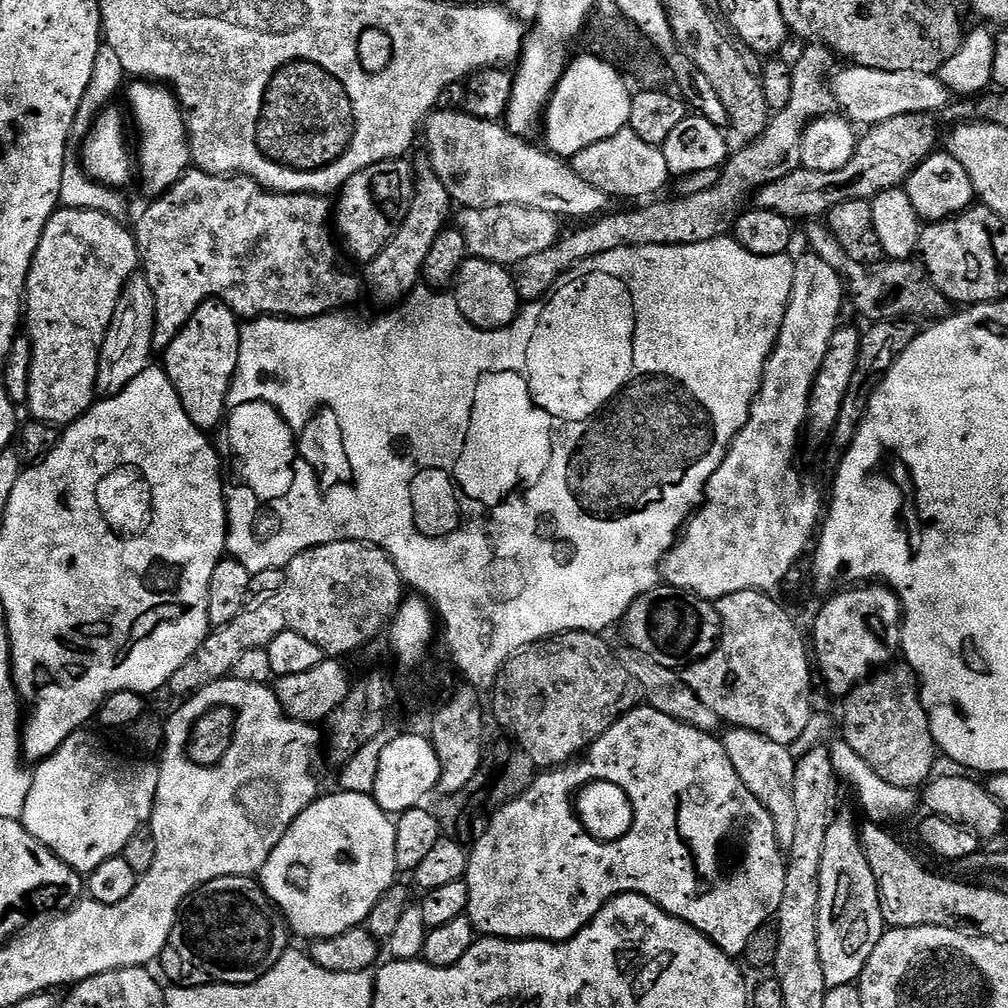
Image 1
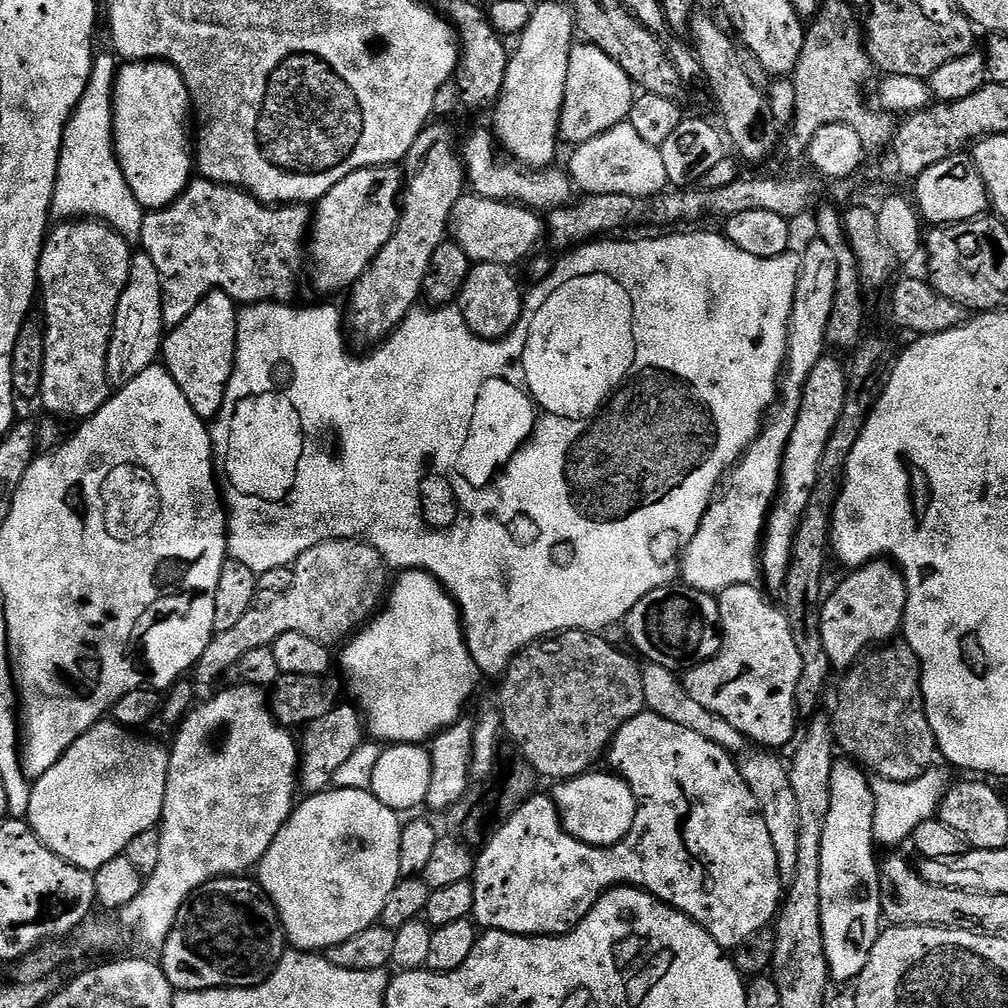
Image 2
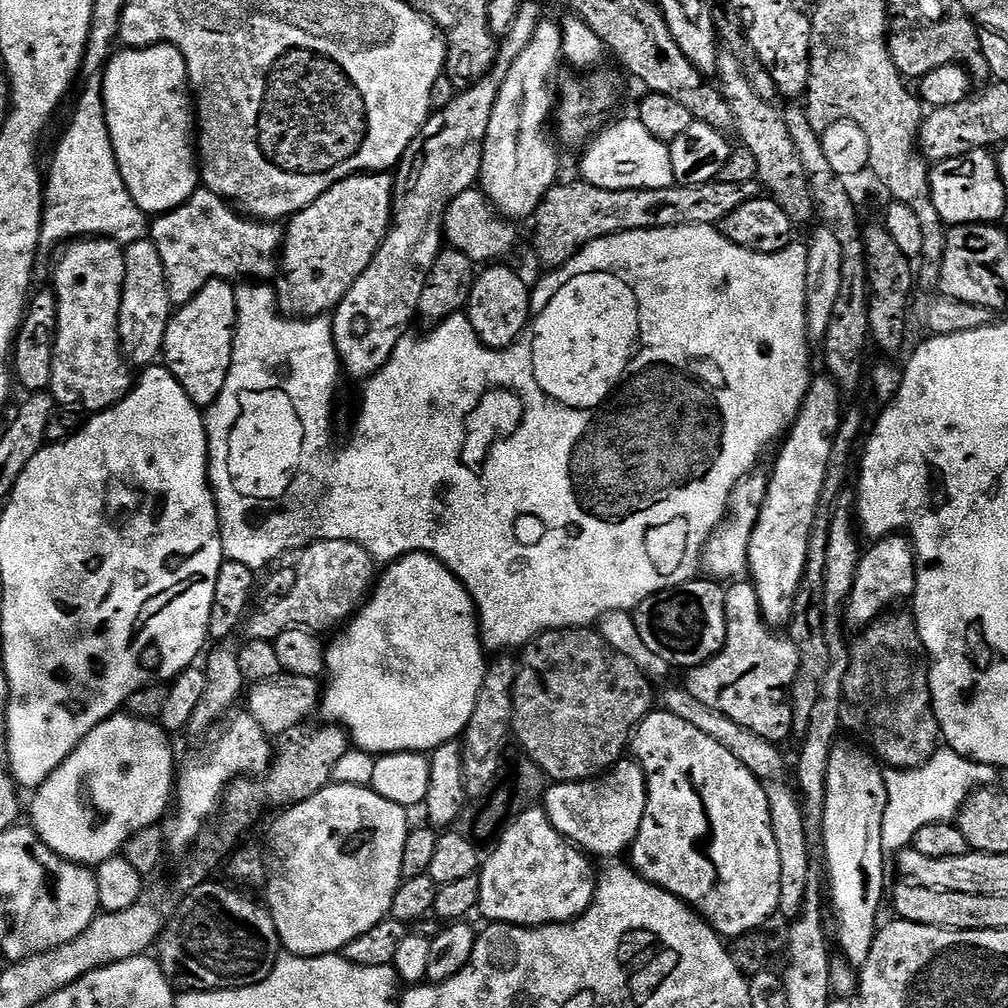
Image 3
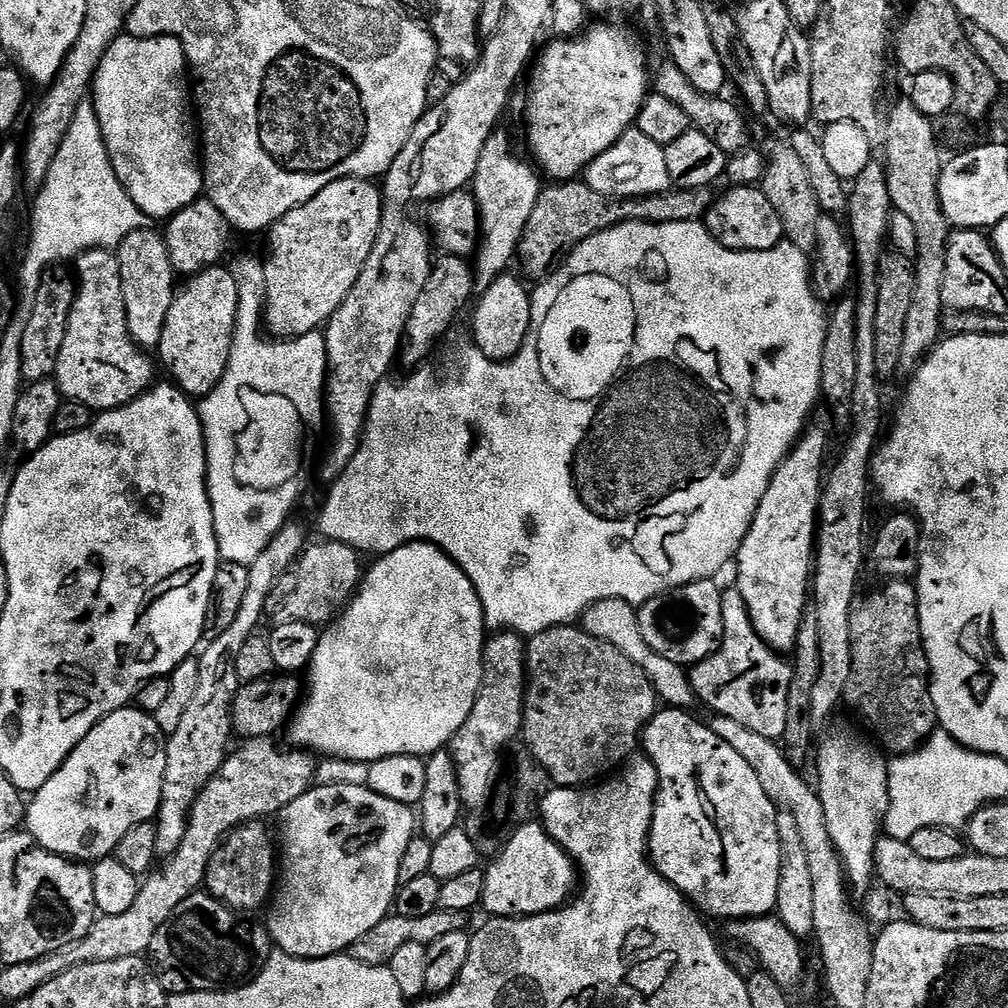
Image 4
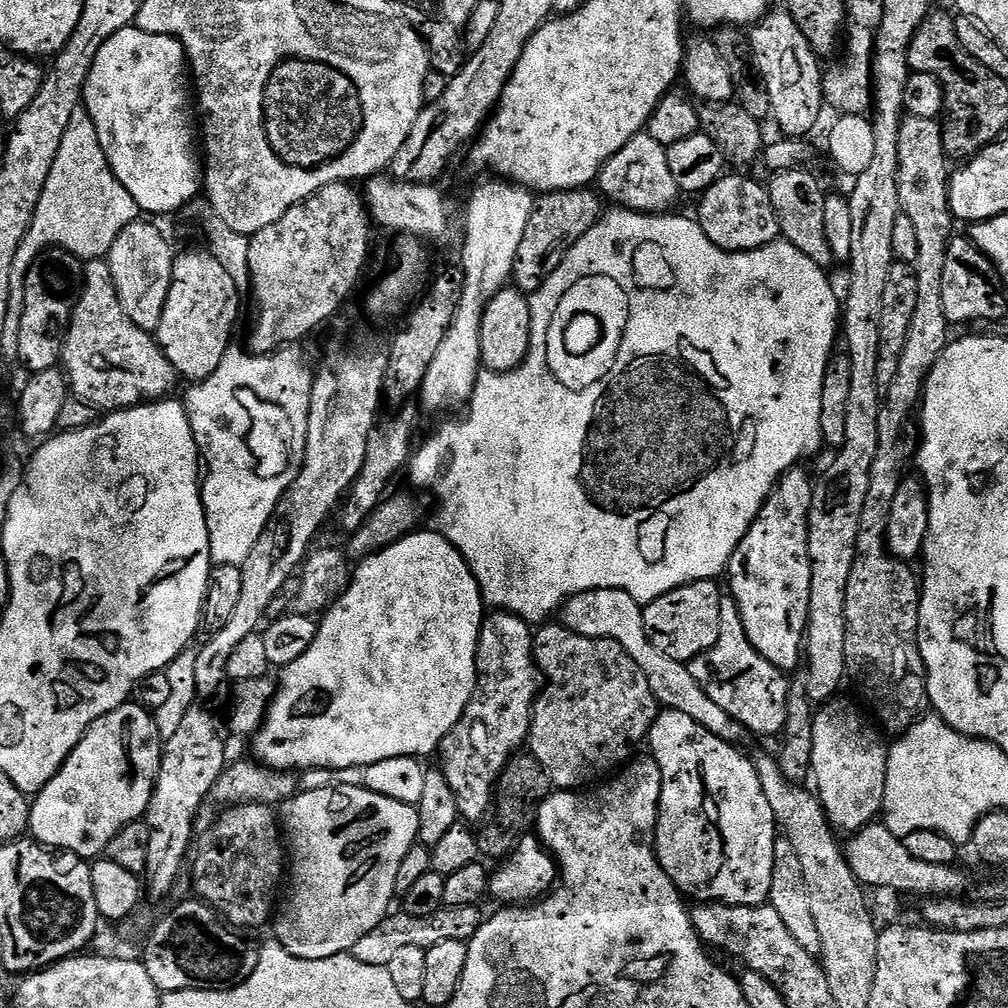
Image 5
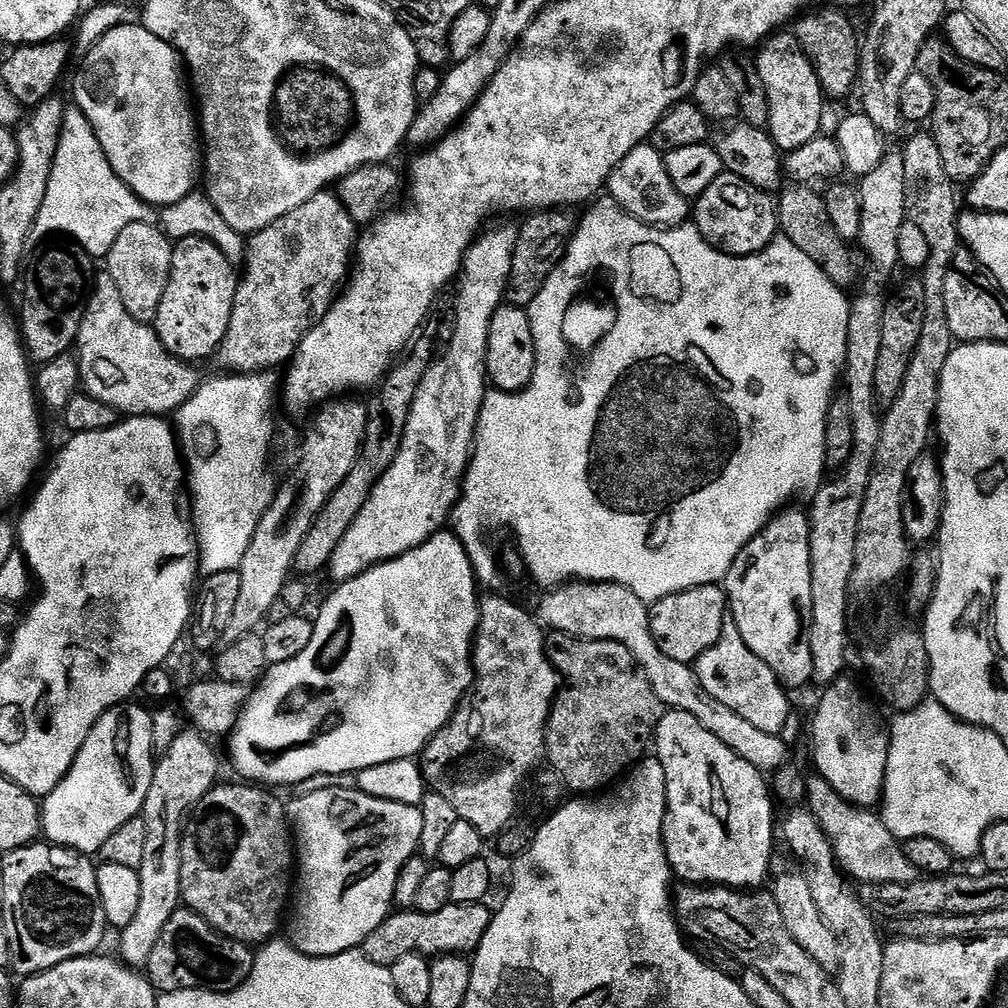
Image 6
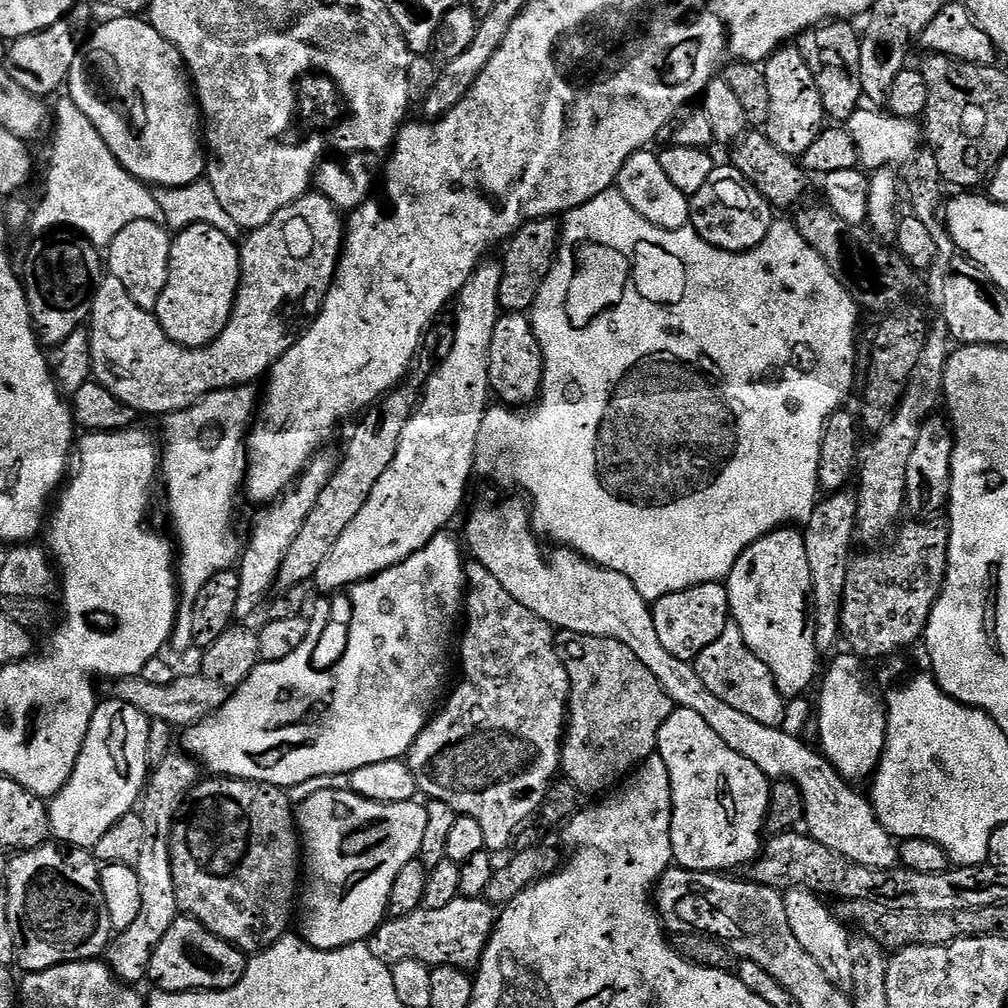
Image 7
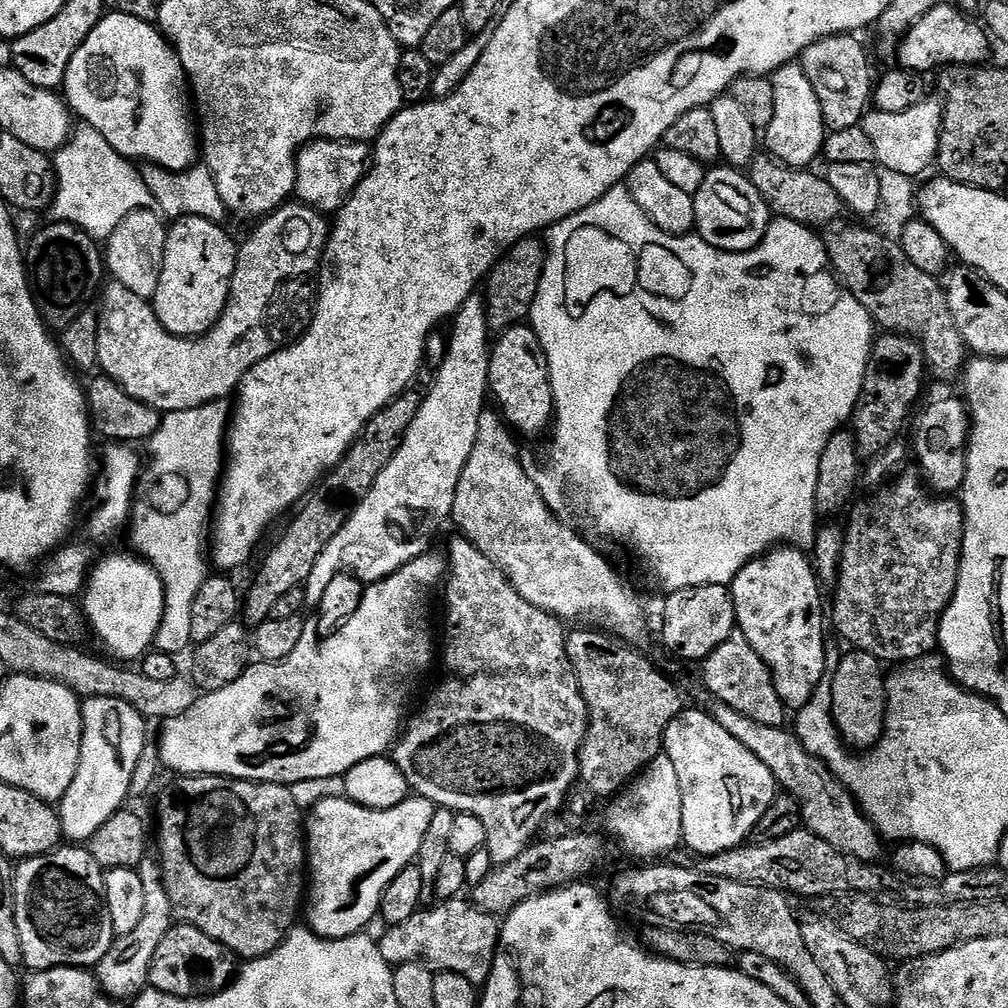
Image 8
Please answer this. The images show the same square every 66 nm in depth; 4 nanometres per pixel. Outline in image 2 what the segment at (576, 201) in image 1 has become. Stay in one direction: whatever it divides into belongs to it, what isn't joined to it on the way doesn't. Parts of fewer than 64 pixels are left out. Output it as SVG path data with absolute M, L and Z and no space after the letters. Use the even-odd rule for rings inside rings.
M487 127L484 128L470 133L465 140L462 140L466 184L475 195L491 200L506 200L523 204L533 210L541 210L540 208L551 210L560 208L563 204L572 203L574 185L567 171L529 170L511 159L505 158L498 151L498 141L495 135Z

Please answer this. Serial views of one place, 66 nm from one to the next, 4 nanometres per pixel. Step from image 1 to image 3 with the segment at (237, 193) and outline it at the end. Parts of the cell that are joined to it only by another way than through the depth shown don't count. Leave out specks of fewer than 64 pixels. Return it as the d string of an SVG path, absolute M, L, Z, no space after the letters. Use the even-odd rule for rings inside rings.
M198 190L173 212L157 215L150 224L150 239L158 250L158 258L162 258L168 293L176 306L190 302L190 298L194 298L194 294L198 294L198 290L202 290L202 286L211 280L236 282L247 278L252 282L271 281L275 272L277 275L278 257L282 252L282 228L279 223L249 218L228 201L207 190Z

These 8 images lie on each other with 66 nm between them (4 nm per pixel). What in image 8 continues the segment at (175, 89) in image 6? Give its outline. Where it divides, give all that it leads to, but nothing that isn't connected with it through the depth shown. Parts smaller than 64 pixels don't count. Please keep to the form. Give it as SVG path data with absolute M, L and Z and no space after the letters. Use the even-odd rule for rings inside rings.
M115 10L109 11L98 22L98 26L94 26L94 30L90 30L90 38L86 38L86 42L82 42L82 46L78 46L74 58L70 58L70 66L66 70L66 78L62 85L62 92L66 97L66 103L69 109L71 109L85 125L92 127L98 131L101 136L106 138L106 142L126 159L133 162L143 162L144 164L156 164L159 168L165 168L171 172L185 172L186 169L193 167L193 165L197 163L198 124L194 119L194 100L190 95L188 77L184 75L184 67L178 58L175 47L168 43L164 33L160 31L155 23L139 20L130 14L122 14Z

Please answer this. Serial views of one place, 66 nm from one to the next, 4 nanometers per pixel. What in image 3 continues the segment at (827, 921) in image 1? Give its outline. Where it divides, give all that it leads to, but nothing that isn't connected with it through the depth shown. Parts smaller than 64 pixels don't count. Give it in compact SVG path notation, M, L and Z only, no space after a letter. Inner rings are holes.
M837 742L832 745L832 753L830 754L830 760L826 766L826 800L824 802L824 826L822 829L822 845L824 844L824 860L828 863L828 876L826 872L826 892L832 895L832 912L830 908L830 916L836 919L836 938L834 934L834 940L840 943L840 948L843 959L847 963L853 966L863 966L866 962L866 958L870 958L870 946L874 942L876 933L878 931L878 923L876 924L876 915L880 912L880 899L885 899L886 888L884 892L884 859L886 859L886 853L882 846L882 818L886 814L886 788L884 786L884 772L881 765L878 763L875 756L871 751L865 750L863 747L857 746L855 743L843 744L843 742Z

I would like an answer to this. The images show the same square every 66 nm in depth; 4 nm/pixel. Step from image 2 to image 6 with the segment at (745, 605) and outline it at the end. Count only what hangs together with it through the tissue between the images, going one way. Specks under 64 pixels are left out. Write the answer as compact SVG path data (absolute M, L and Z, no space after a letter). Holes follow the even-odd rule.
M731 618L725 619L718 642L714 642L706 654L696 659L694 667L698 682L702 682L706 694L730 706L734 714L746 718L746 722L752 723L765 734L778 736L785 731L783 728L788 724L789 693L774 670L770 670L770 666L766 666L766 662L762 662L762 658L758 658L758 654L754 654L746 642L742 642L742 634L738 634L738 626Z

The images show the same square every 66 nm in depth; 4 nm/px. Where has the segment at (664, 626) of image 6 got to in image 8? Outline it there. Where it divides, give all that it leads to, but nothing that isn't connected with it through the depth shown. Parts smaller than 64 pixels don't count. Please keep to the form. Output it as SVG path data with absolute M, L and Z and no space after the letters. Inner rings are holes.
M725 585L683 588L677 592L668 592L666 598L668 601L664 604L664 617L660 620L660 636L665 646L680 660L704 661L737 631L732 593Z

